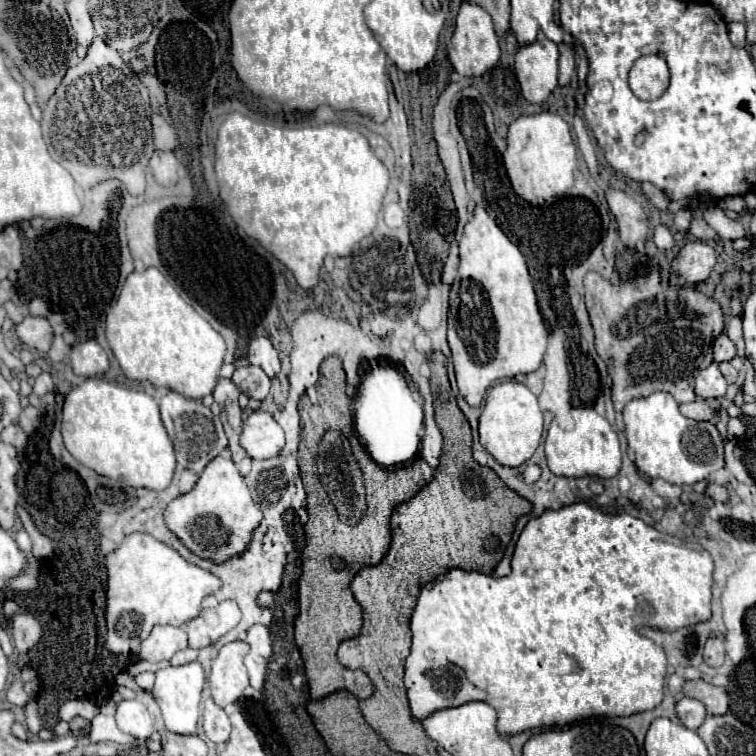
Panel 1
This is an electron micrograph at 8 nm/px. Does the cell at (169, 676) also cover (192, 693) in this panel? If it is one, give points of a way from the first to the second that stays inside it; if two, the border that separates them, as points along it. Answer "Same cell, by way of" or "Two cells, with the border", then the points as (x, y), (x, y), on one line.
Same cell, by way of (181, 681)

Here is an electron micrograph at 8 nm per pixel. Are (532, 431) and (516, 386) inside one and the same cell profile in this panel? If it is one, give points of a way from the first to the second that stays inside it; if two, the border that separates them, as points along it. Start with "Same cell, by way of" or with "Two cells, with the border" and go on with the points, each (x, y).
Same cell, by way of (530, 407)

